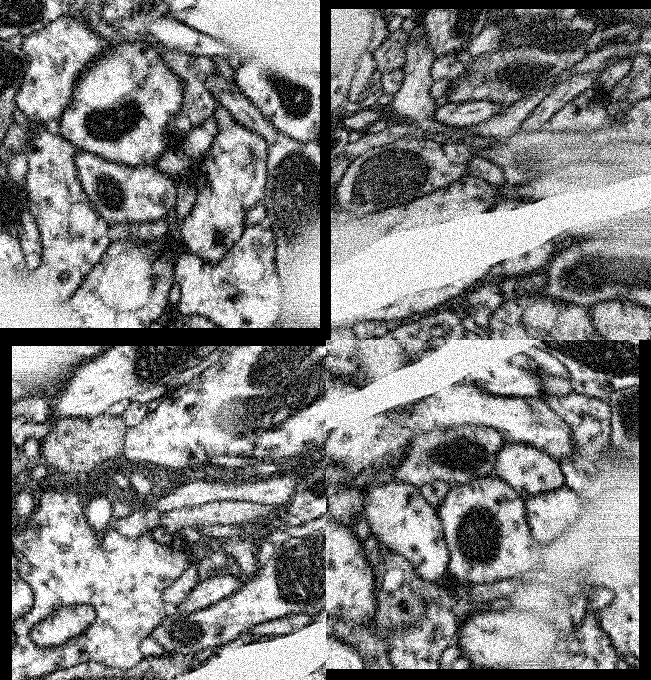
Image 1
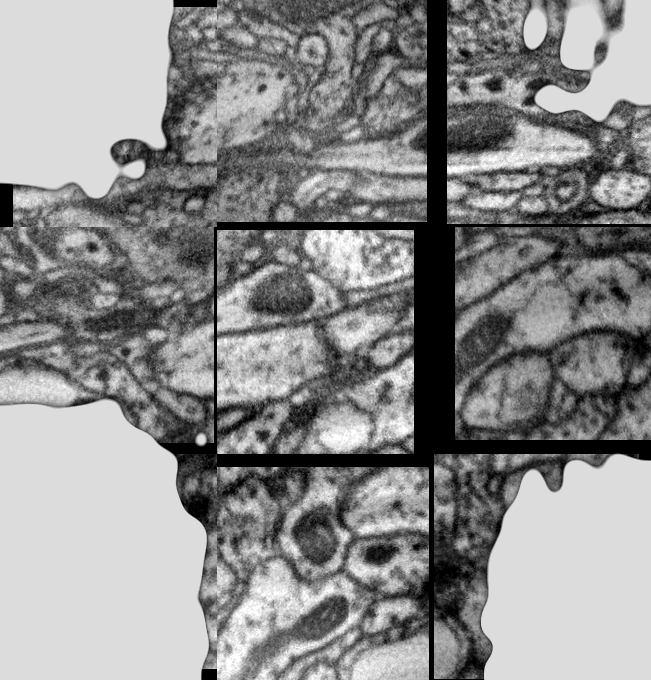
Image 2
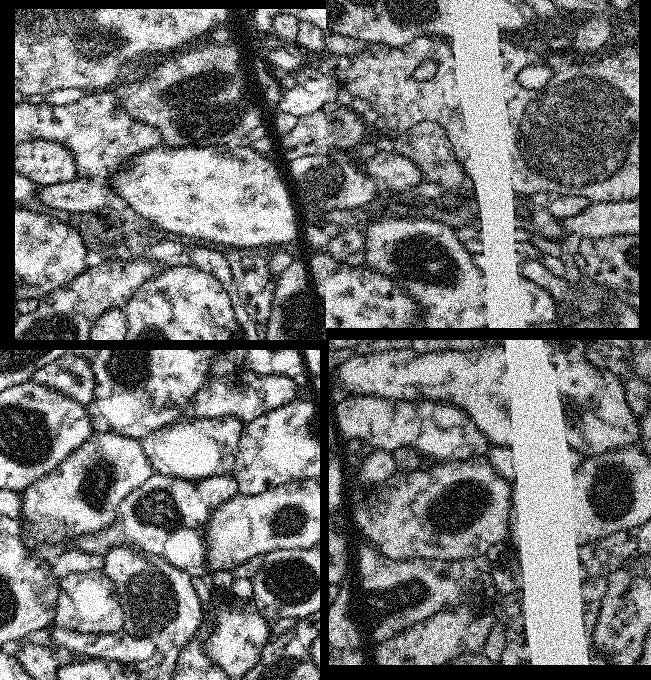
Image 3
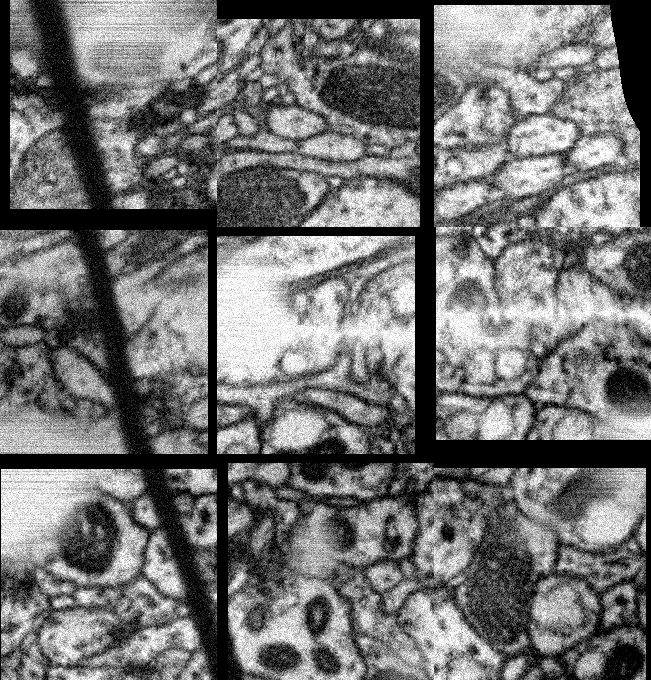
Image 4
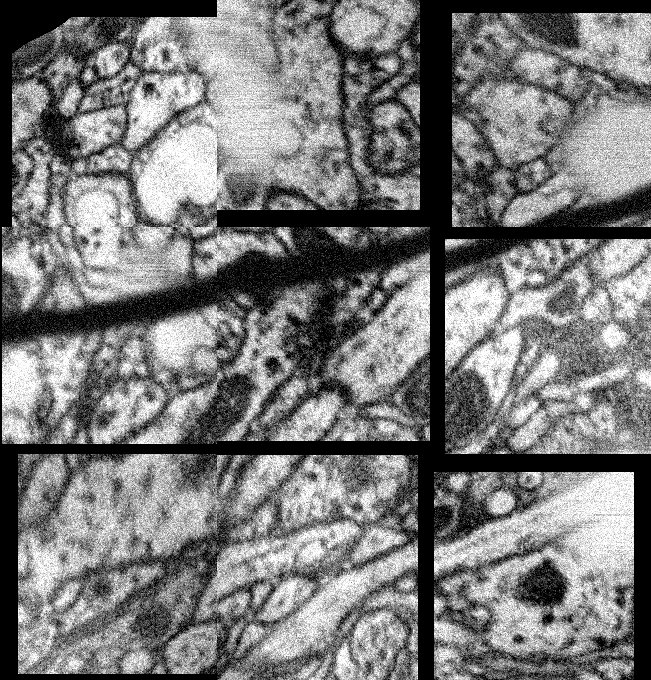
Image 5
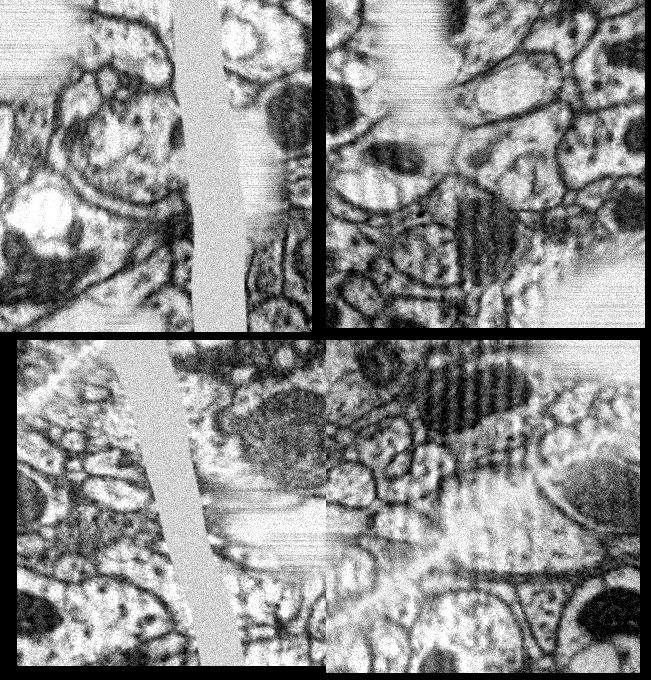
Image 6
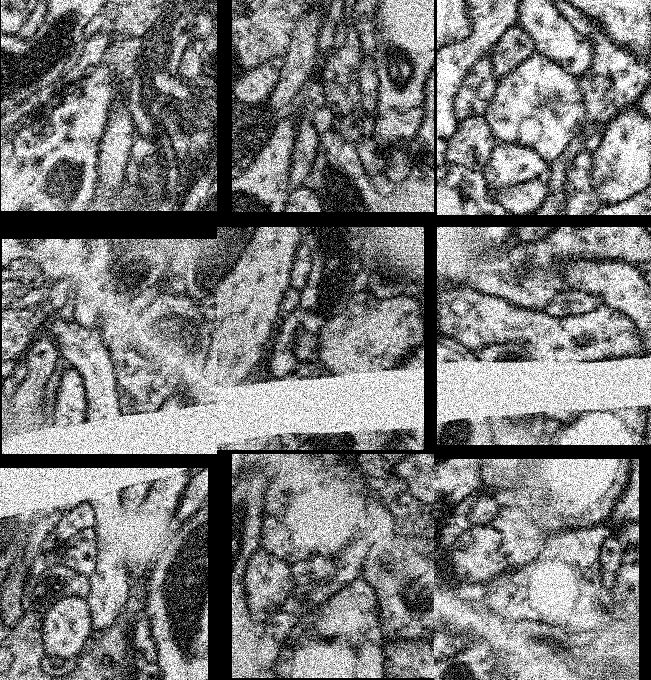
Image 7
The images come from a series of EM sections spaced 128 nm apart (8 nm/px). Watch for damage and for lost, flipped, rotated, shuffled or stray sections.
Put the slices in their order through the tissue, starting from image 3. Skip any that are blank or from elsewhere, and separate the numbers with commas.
3, 6, 4, 1, 7, 5, 2

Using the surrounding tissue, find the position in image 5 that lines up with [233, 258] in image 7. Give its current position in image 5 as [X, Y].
[451, 384]

